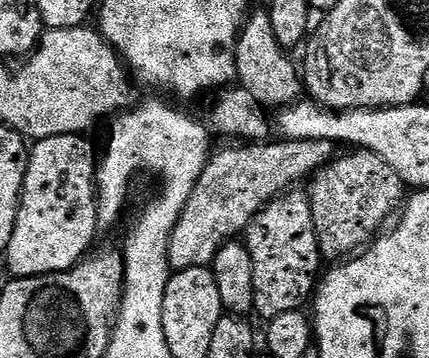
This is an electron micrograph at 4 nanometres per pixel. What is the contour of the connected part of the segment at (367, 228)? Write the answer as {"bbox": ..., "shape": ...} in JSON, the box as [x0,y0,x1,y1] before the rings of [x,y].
{"bbox":[310,149,406,261],"shape":[[[348,149],[345,152],[345,155],[337,154],[310,179],[314,229],[321,256],[325,260],[332,259],[328,261],[343,260],[349,253],[359,252],[373,242],[374,236],[381,230],[379,227],[397,214],[406,199],[404,179],[398,177],[398,173],[394,173],[394,169],[390,169],[378,153],[363,149]]]}

